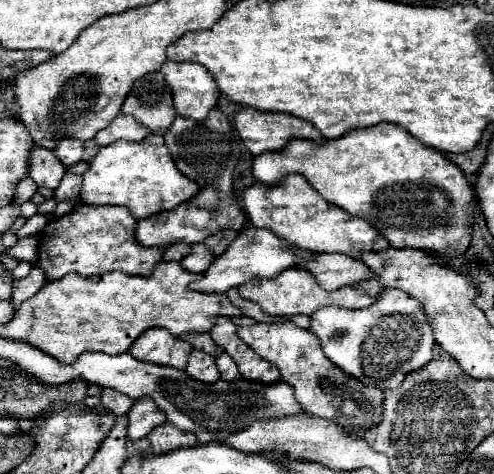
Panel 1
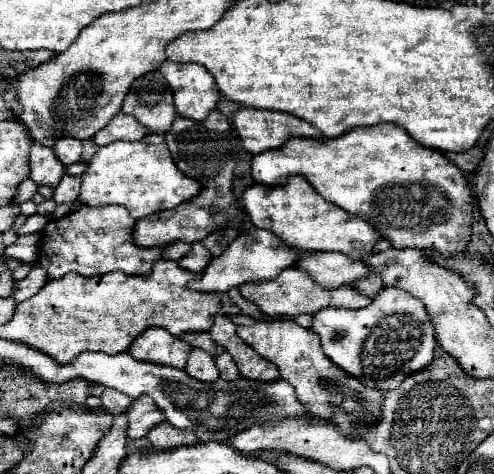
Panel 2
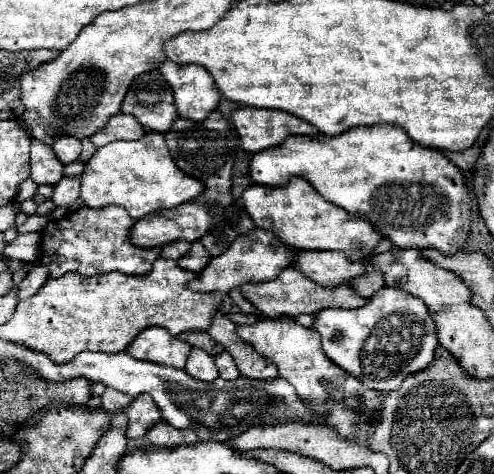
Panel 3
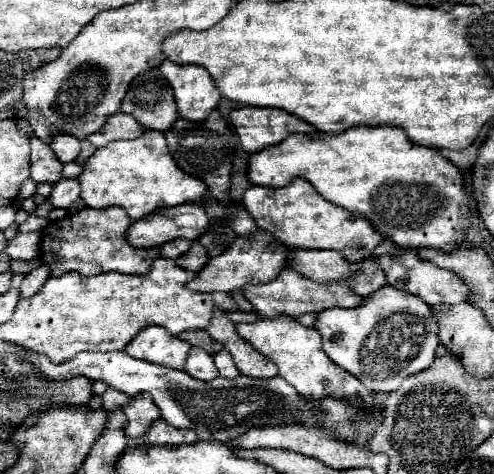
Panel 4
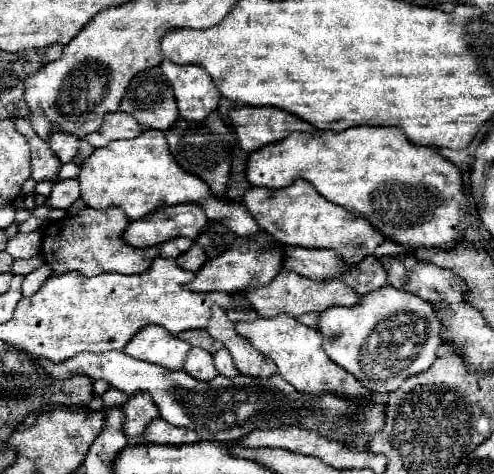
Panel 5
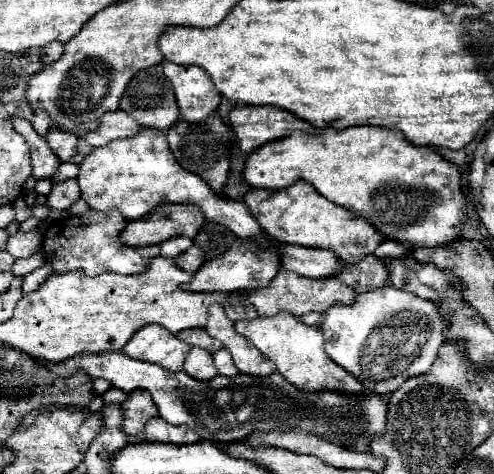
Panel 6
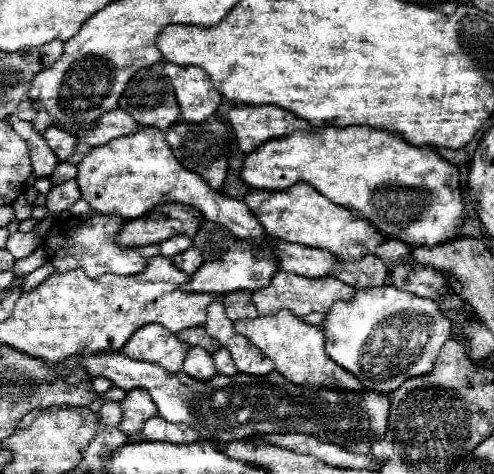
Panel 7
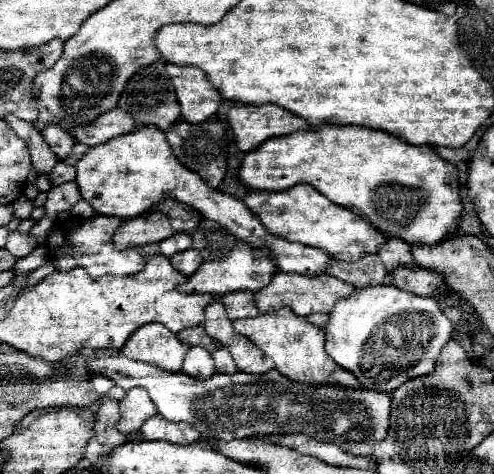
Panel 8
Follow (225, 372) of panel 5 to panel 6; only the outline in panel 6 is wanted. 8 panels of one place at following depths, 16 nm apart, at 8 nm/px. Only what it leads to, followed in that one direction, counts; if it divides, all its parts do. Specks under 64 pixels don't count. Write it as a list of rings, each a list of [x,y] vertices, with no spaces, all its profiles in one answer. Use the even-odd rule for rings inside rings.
[[[220,348],[218,352],[214,352],[214,364],[216,364],[218,374],[222,374],[222,376],[236,376],[238,374],[238,370],[232,362],[232,356],[226,348]]]

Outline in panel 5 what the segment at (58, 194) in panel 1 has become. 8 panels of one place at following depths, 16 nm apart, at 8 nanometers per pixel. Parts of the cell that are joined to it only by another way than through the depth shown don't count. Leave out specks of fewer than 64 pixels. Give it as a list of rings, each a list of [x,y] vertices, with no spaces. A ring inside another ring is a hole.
[[[62,180],[52,186],[52,192],[48,196],[48,206],[52,210],[68,210],[76,200],[80,198],[80,188],[76,180]]]

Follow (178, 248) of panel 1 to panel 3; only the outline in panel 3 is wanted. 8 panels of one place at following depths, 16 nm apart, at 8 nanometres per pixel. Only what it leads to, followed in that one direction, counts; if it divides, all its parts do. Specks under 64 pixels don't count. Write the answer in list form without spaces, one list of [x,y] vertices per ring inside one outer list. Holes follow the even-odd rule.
[[[174,240],[174,242],[168,242],[162,246],[162,258],[172,258],[172,260],[178,260],[180,256],[184,256],[184,252],[188,252],[190,248],[190,242],[186,240]]]

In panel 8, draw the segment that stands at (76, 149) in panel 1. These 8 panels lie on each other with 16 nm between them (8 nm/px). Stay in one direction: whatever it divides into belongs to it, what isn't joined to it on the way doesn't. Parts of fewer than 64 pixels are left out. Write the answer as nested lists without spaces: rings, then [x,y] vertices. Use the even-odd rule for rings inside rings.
[[[46,124],[42,134],[58,158],[66,158],[70,154],[72,146],[76,144],[76,140],[68,132],[64,132],[60,126],[54,126],[54,124]]]

